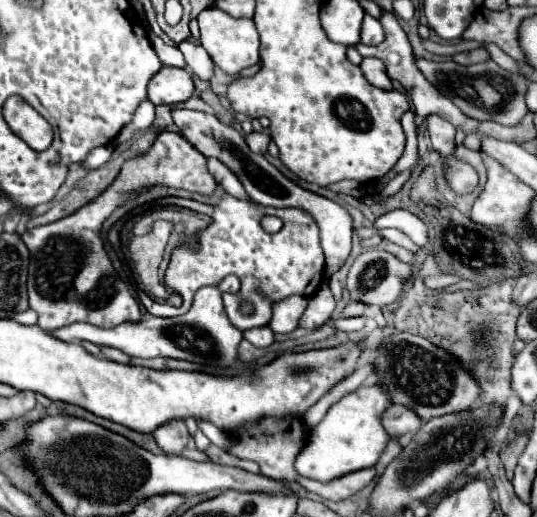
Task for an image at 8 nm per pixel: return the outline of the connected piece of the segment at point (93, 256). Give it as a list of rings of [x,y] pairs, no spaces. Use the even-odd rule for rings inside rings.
[[[163,130],[155,138],[153,146],[145,154],[127,160],[117,178],[89,204],[57,222],[27,230],[21,236],[31,258],[41,262],[29,264],[27,290],[29,306],[39,314],[37,324],[43,330],[63,328],[73,322],[91,322],[101,328],[115,328],[121,322],[139,322],[143,318],[139,302],[119,278],[109,254],[105,252],[101,226],[119,206],[153,186],[181,188],[203,196],[211,196],[215,192],[215,180],[207,170],[203,154],[199,154],[181,134]]]

